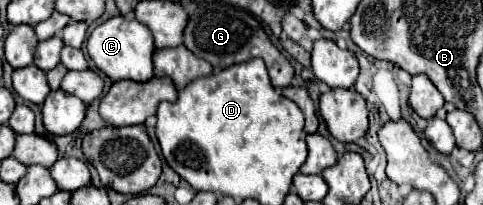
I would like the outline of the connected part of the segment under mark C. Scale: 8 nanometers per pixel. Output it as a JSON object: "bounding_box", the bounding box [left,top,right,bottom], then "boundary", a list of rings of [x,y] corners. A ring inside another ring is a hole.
{"bounding_box":[86,16,154,82],"boundary":[[[116,16],[116,18],[102,22],[100,26],[92,30],[86,42],[86,48],[96,68],[102,70],[112,82],[118,82],[118,80],[146,82],[154,76],[152,74],[152,52],[154,52],[152,34],[148,34],[148,28],[144,28],[134,18]]]}

